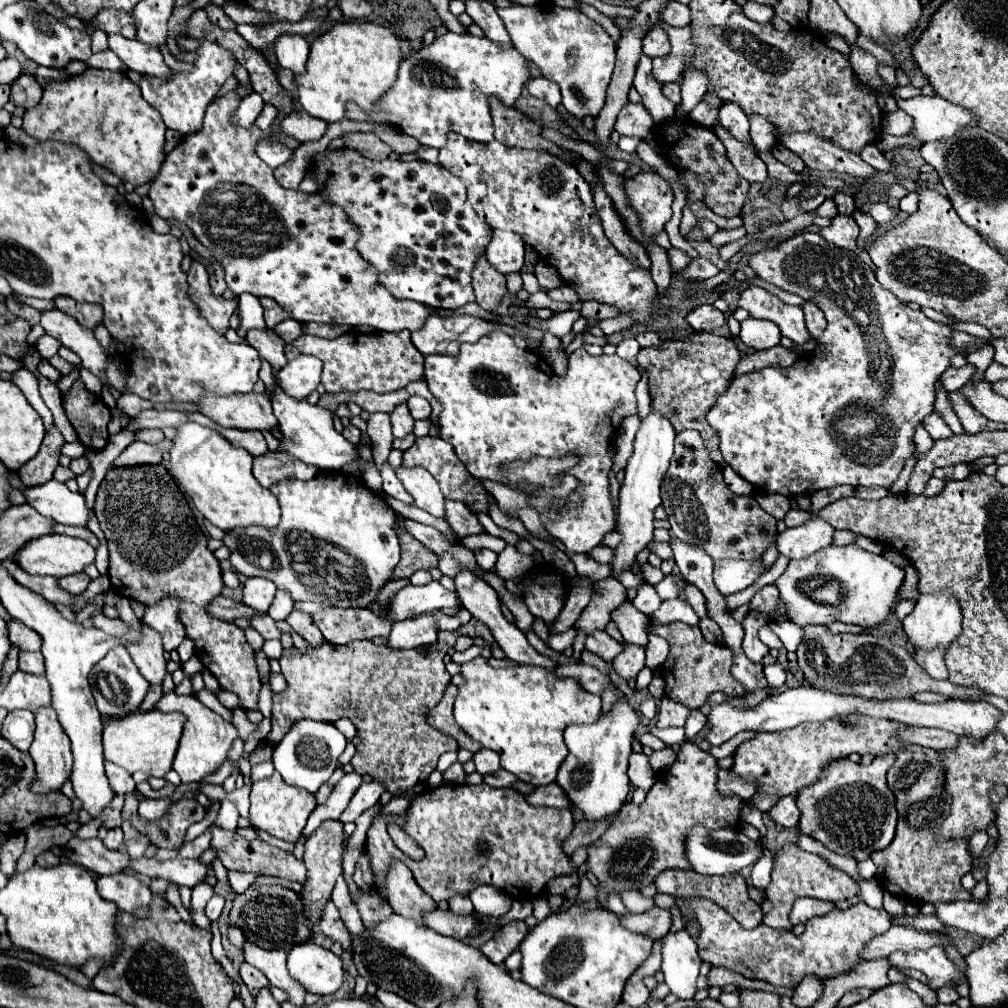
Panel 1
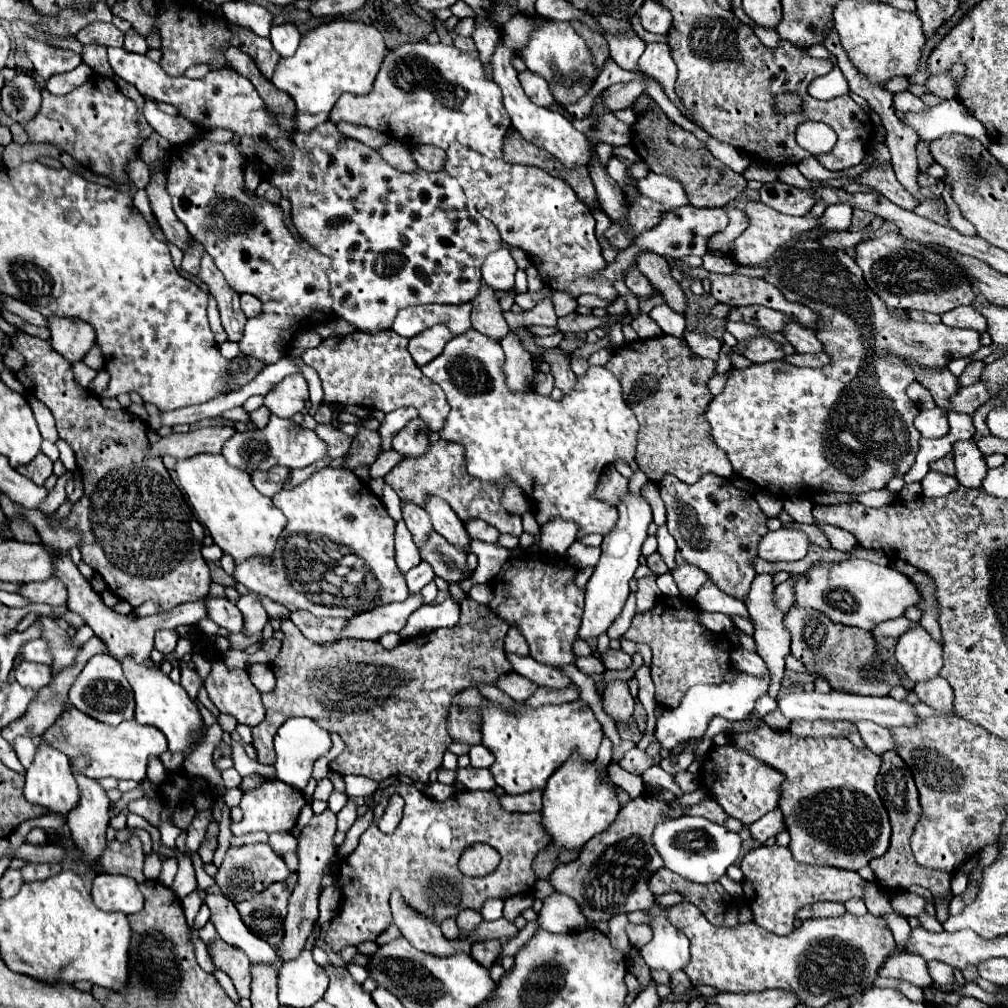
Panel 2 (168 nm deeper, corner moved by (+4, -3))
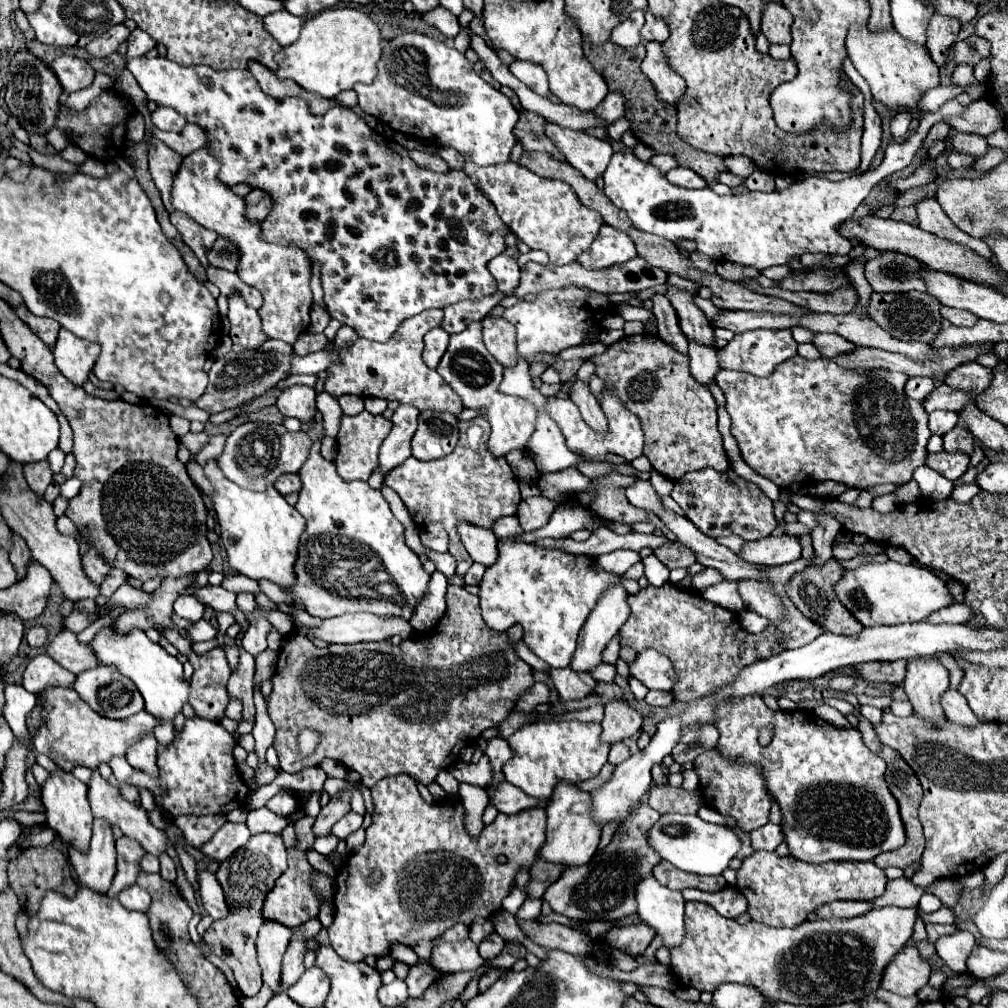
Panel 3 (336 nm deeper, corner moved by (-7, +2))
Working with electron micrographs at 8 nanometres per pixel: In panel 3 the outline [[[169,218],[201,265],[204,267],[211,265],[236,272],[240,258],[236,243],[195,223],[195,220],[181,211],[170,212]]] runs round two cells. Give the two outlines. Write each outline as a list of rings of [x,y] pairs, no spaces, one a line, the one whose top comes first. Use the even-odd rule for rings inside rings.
[[[181,211],[170,212],[169,218],[170,222],[181,233],[183,242],[191,248],[201,265],[204,267],[210,266],[207,260],[207,251],[211,249],[218,234],[201,226],[199,223],[195,223],[195,220]]]
[[[218,236],[211,249],[207,251],[208,264],[213,267],[236,272],[239,264],[240,251],[236,243],[229,238]]]

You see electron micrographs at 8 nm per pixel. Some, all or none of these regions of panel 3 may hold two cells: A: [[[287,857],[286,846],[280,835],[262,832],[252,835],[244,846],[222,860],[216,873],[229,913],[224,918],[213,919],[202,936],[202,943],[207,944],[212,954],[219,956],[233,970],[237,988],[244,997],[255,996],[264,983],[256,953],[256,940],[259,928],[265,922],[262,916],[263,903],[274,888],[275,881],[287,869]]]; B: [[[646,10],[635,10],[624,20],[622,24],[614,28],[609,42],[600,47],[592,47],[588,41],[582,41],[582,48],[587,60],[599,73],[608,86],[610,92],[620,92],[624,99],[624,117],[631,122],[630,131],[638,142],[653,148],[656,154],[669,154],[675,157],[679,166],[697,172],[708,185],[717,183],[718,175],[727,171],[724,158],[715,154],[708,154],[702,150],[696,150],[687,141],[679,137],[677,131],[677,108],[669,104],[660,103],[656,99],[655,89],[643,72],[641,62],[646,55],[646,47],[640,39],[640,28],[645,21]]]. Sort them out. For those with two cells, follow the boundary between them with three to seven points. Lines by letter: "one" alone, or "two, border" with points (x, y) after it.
A: one
B: two, border (610, 41), (624, 47), (641, 43)

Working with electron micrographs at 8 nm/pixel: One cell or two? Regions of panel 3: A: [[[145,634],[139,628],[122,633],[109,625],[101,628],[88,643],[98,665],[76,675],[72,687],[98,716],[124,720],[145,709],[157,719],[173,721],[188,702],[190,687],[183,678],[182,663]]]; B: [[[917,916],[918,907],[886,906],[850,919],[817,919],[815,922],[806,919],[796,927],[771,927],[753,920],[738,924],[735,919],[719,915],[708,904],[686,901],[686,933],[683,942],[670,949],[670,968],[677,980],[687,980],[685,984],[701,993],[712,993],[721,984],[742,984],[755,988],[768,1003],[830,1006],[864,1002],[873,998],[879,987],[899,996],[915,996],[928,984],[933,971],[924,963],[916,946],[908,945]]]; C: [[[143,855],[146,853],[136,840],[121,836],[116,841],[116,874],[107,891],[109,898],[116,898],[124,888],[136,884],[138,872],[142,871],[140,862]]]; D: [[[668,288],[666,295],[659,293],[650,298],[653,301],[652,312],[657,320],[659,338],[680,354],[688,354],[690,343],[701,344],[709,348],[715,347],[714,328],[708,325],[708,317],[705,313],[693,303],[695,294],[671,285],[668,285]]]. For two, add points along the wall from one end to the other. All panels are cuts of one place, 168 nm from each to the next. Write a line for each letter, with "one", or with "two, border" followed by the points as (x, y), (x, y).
A: two, border (98, 665), (113, 666), (121, 674), (125, 675), (138, 689), (143, 698), (144, 708)
B: two, border (907, 945), (884, 967), (880, 978), (880, 986)
C: one
D: two, border (666, 295), (666, 298), (675, 310), (680, 330), (689, 343)

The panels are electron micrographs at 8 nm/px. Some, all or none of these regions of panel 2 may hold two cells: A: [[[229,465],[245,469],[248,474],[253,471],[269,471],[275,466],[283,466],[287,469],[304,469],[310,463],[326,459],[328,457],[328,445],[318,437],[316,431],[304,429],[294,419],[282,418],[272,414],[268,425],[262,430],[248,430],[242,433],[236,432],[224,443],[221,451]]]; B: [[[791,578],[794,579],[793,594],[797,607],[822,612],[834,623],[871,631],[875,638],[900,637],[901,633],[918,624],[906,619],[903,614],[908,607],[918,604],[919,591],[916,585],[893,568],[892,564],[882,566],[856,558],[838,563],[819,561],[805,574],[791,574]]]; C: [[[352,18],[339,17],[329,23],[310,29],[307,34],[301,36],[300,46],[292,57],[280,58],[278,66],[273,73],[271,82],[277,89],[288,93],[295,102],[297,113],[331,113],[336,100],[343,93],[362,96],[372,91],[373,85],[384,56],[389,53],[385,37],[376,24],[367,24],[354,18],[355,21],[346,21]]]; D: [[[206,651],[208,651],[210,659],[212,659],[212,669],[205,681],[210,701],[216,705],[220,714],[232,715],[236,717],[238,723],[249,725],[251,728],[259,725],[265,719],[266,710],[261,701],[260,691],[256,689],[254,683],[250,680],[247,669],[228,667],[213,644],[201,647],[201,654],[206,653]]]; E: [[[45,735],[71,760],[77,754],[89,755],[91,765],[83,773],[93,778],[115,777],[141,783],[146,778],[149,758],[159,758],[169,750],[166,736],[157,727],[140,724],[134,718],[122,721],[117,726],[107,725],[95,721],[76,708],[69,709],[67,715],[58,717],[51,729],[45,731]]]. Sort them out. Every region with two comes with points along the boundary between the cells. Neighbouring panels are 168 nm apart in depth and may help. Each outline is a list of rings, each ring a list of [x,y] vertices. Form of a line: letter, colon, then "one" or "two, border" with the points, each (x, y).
A: one
B: two, border (902, 616), (880, 622), (870, 630)
C: one
D: one
E: one

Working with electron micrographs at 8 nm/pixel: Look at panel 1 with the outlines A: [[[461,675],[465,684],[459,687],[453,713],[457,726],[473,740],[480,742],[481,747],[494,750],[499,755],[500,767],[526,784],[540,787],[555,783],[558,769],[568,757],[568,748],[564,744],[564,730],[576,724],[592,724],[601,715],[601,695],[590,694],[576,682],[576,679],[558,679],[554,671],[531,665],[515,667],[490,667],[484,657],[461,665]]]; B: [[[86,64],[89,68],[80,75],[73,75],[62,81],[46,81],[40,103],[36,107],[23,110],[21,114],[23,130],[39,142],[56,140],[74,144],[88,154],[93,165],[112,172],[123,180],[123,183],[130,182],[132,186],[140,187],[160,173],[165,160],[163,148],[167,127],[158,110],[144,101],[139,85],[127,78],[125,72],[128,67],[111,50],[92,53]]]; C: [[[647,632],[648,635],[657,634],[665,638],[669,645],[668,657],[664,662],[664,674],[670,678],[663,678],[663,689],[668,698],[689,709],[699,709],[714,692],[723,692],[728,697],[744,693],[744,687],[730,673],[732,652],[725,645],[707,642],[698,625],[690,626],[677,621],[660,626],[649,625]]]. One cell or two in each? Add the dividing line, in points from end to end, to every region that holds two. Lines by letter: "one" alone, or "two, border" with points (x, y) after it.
A: one
B: two, border (89, 68), (96, 67), (124, 73)
C: one

